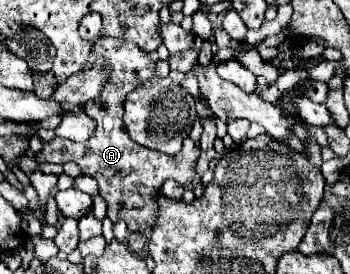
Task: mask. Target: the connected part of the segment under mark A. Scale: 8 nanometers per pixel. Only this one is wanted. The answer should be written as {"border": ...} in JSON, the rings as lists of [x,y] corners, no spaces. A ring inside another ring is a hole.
{"border":[[[101,37],[91,49],[87,65],[91,65],[93,59],[97,59],[97,55],[105,55],[105,59],[109,59],[111,63],[111,69],[109,69],[109,83],[105,85],[105,91],[101,91],[97,101],[89,101],[85,109],[85,113],[97,123],[93,137],[85,143],[53,139],[49,143],[43,143],[43,149],[35,155],[39,163],[75,161],[81,167],[83,175],[91,175],[93,179],[97,179],[99,195],[105,199],[107,217],[113,223],[125,221],[129,231],[147,231],[153,227],[153,219],[157,219],[157,205],[153,203],[153,191],[159,191],[165,179],[175,179],[183,187],[191,187],[191,183],[195,181],[195,161],[199,157],[199,147],[191,139],[185,139],[183,149],[177,155],[165,155],[133,143],[125,133],[123,103],[125,97],[141,81],[155,77],[157,57],[145,53],[141,47],[129,43],[127,39],[115,39],[115,37]]]}

